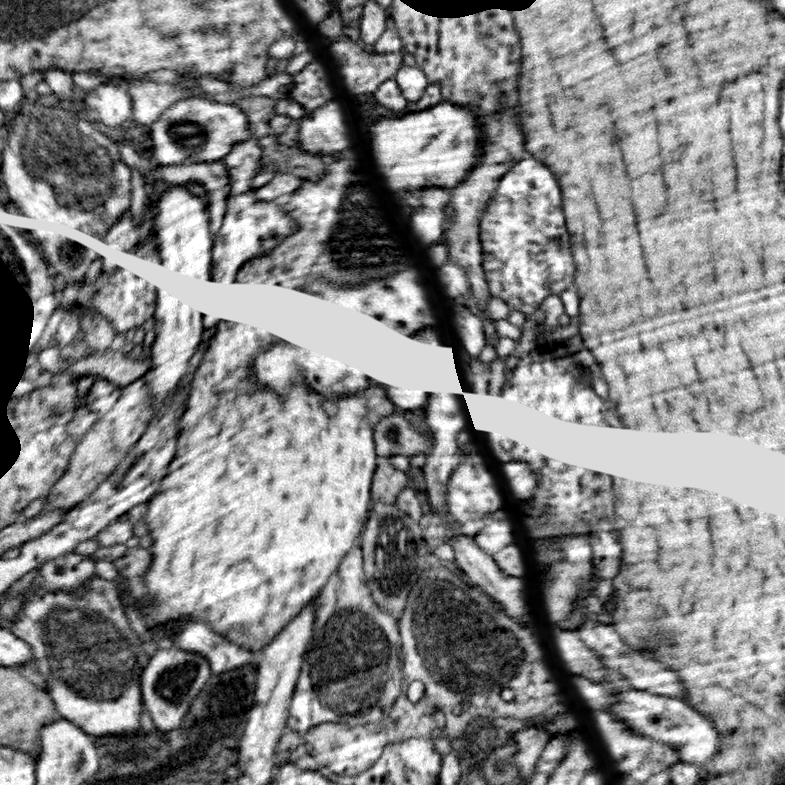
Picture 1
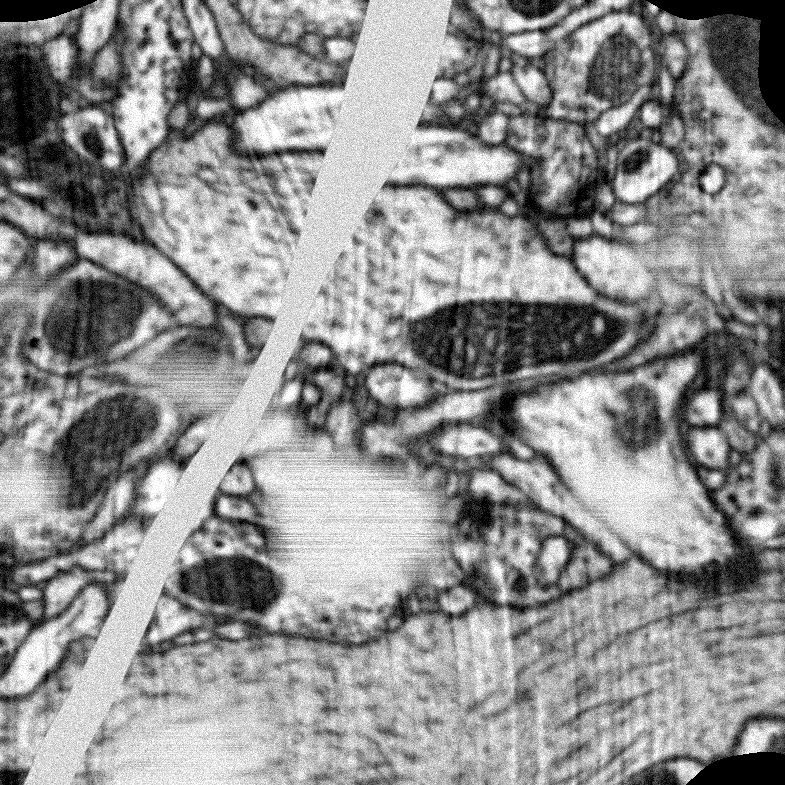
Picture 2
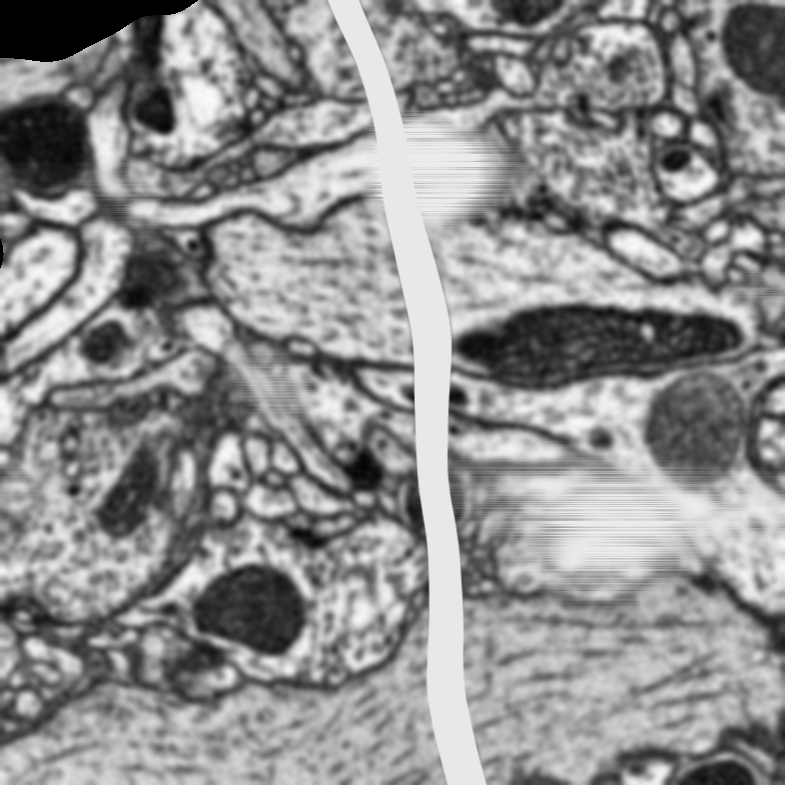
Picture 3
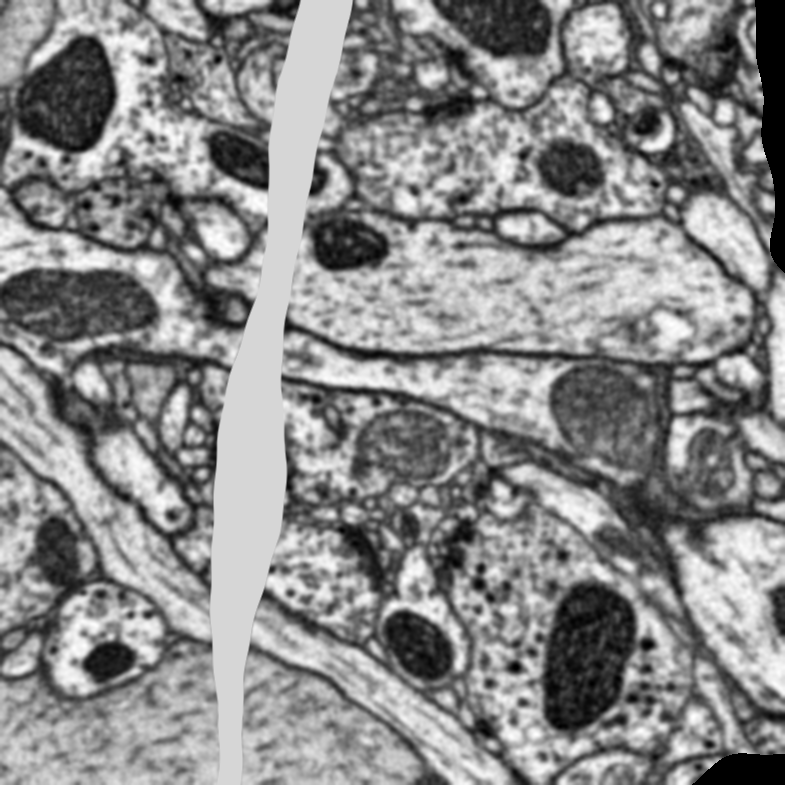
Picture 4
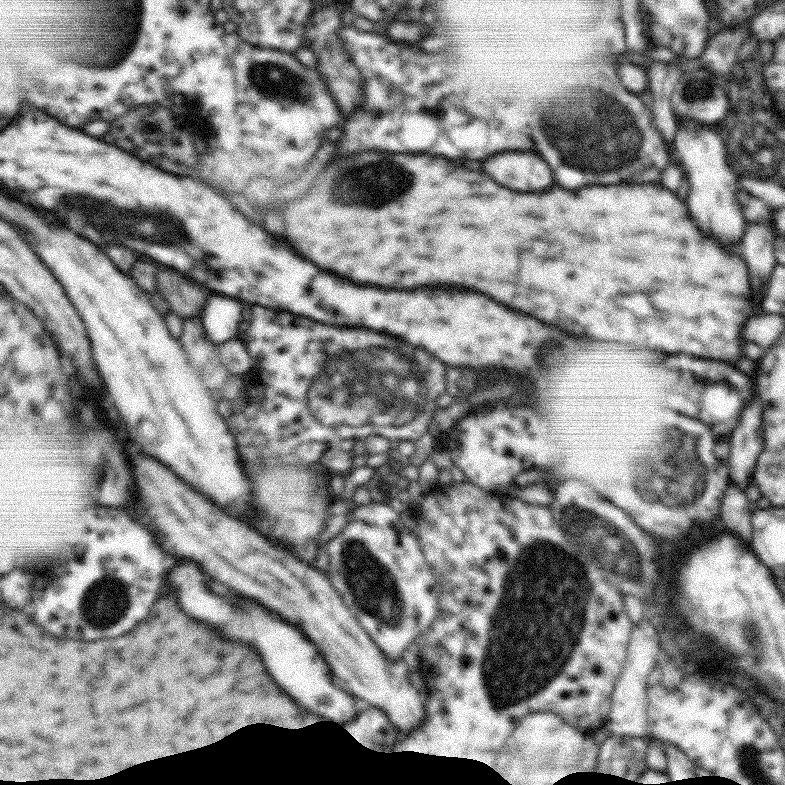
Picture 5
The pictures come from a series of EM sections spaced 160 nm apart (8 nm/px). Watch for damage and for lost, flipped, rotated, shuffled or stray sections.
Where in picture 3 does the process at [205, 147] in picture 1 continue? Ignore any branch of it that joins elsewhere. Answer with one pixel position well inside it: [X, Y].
[686, 171]

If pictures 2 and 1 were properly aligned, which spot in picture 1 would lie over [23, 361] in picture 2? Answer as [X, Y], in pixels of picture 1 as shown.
[386, 735]

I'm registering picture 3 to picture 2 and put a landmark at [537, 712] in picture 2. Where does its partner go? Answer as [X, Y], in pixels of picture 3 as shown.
[577, 668]

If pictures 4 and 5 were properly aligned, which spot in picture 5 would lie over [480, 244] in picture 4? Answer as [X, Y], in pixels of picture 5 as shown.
[485, 178]

